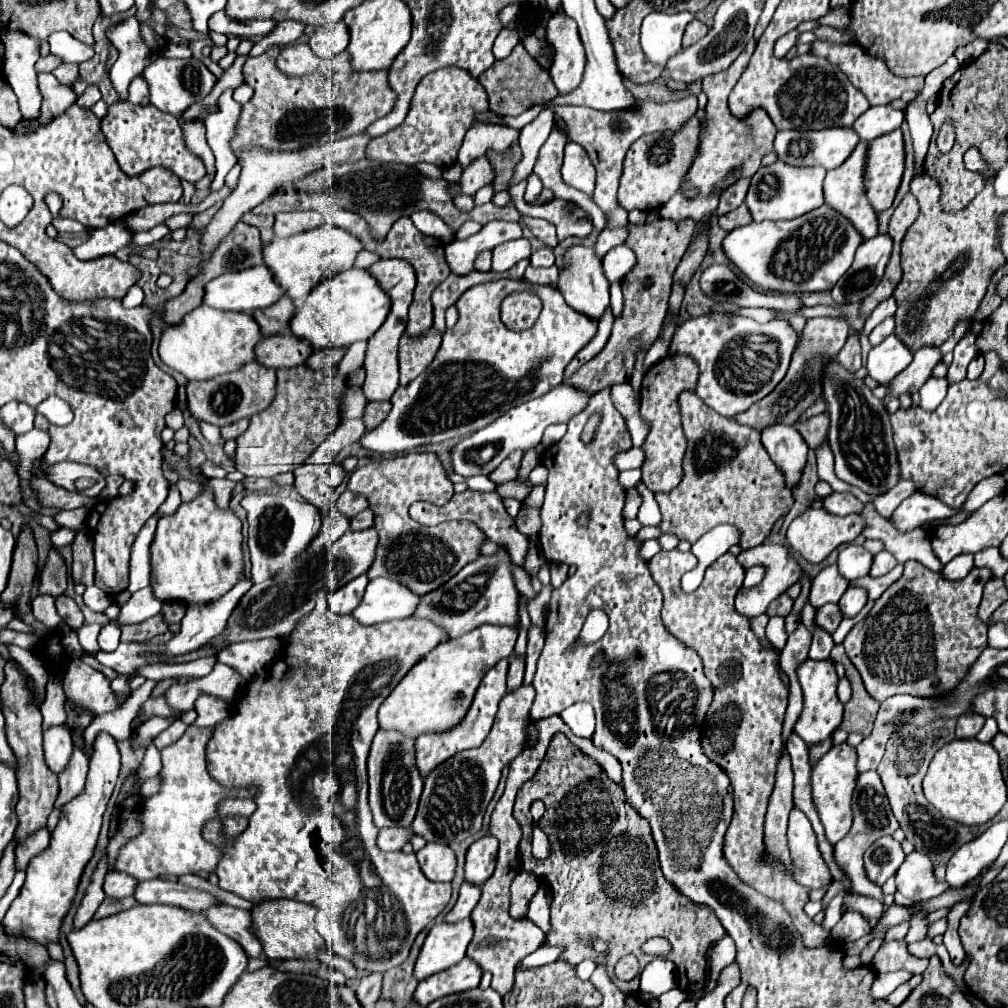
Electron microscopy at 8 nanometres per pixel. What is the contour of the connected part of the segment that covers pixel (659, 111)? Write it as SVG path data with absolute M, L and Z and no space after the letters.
M685 97L669 103L643 103L641 113L601 113L589 107L559 107L559 105L555 105L555 111L561 113L561 117L565 117L571 141L579 143L587 151L593 167L597 169L597 185L593 201L607 215L607 227L617 227L627 225L627 213L621 213L621 209L617 209L617 181L621 177L621 165L627 149L631 147L633 141L637 141L645 133L681 131L681 127L697 113L697 99Z

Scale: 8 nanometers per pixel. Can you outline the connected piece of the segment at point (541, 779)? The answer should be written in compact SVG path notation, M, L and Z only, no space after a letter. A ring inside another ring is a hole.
M557 733L549 745L545 761L541 763L541 769L519 789L513 815L523 829L523 839L519 843L521 865L527 873L533 873L537 879L545 881L545 885L551 891L553 933L547 933L545 943L565 945L567 949L563 951L561 959L569 961L571 965L581 963L585 957L601 961L601 957L597 957L597 953L593 953L593 949L589 949L587 939L605 937L605 941L609 943L609 957L605 957L605 961L609 965L609 975L613 975L617 961L629 953L633 953L639 959L641 969L643 969L651 961L651 955L645 953L641 949L641 945L651 937L665 937L673 945L669 959L677 965L677 969L681 969L681 987L679 989L687 995L693 995L695 991L703 989L705 969L707 969L707 959L705 959L707 949L725 935L725 929L719 923L717 915L707 905L689 901L683 893L679 893L663 877L649 821L643 819L627 803L623 787L613 783L595 759L591 759L581 749L571 745L563 733ZM537 799L545 803L545 815L539 821L539 827L547 833L547 837L553 845L551 857L545 861L537 861L531 855L533 817L529 815L529 807Z

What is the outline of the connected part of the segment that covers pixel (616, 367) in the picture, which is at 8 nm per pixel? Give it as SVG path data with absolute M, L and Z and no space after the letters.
M659 219L653 225L629 225L627 247L631 247L633 253L637 255L637 265L621 281L623 299L625 299L623 315L613 323L613 331L605 349L597 357L593 357L589 363L579 367L569 379L565 379L567 385L581 389L585 393L597 393L603 387L625 383L631 377L635 351L639 349L639 345L653 343L659 339L661 325L669 309L673 273L689 247L693 229L695 229L695 221L689 221L689 219L687 219L687 229L685 229L685 223L663 221L663 219Z

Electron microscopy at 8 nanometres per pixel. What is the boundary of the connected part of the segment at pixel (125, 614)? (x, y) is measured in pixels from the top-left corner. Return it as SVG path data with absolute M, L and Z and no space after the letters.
M149 587L139 589L131 595L131 599L121 607L121 617L113 623L143 623L151 617L155 617L161 611L163 603L153 597L153 591Z

